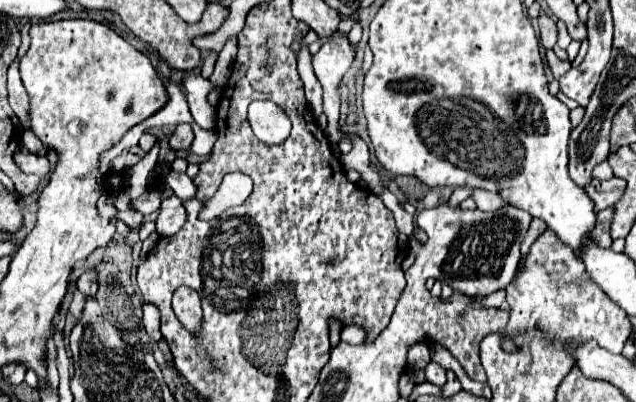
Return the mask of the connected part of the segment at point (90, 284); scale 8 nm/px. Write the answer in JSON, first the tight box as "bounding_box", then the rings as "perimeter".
{"bounding_box":[76,269,98,295],"perimeter":[[[88,269],[86,273],[82,273],[78,277],[78,281],[76,281],[76,287],[84,295],[96,295],[96,291],[98,291],[98,275],[96,275],[96,269]]]}

